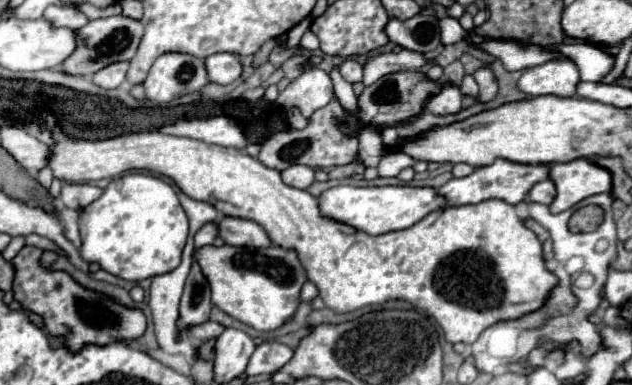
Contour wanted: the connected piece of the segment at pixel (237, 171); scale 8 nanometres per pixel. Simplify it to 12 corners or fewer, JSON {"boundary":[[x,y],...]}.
{"boundary":[[67,137],[67,183],[165,175],[295,249],[325,305],[391,299],[471,345],[557,277],[497,199],[371,237],[233,147]]}

